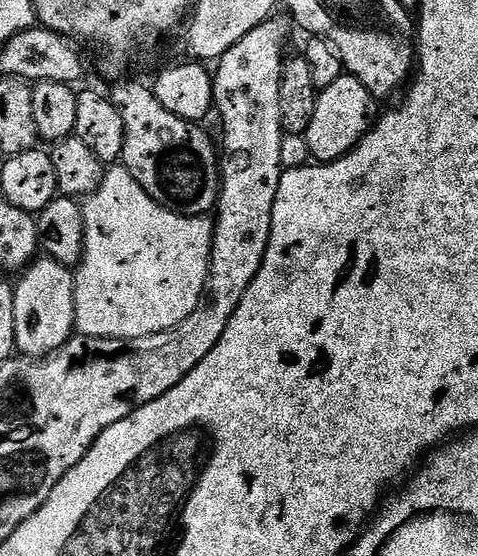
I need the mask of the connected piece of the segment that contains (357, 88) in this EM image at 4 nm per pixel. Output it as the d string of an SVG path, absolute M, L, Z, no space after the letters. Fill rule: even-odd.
M344 75L329 87L319 90L317 107L313 110L313 120L306 131L307 146L316 162L326 163L341 159L361 138L371 130L377 120L375 98L361 83L361 79Z

